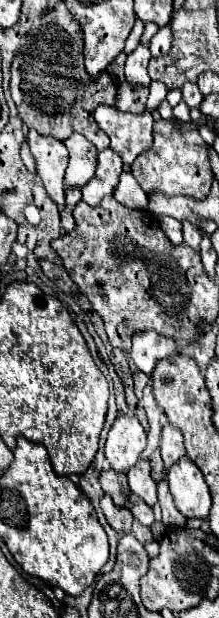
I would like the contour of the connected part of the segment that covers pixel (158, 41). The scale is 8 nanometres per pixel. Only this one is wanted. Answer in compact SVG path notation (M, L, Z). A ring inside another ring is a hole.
M169 25L161 27L161 29L159 29L159 31L153 35L153 39L151 39L151 43L149 43L151 55L153 55L153 57L167 55L167 53L169 53L169 49L171 49L171 41L173 41L171 27L169 27Z

